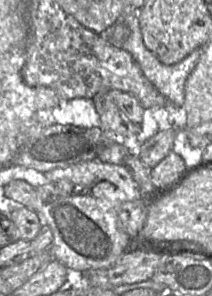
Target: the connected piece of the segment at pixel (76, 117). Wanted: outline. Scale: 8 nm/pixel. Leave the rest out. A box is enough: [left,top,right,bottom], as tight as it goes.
[37,98,102,129]

